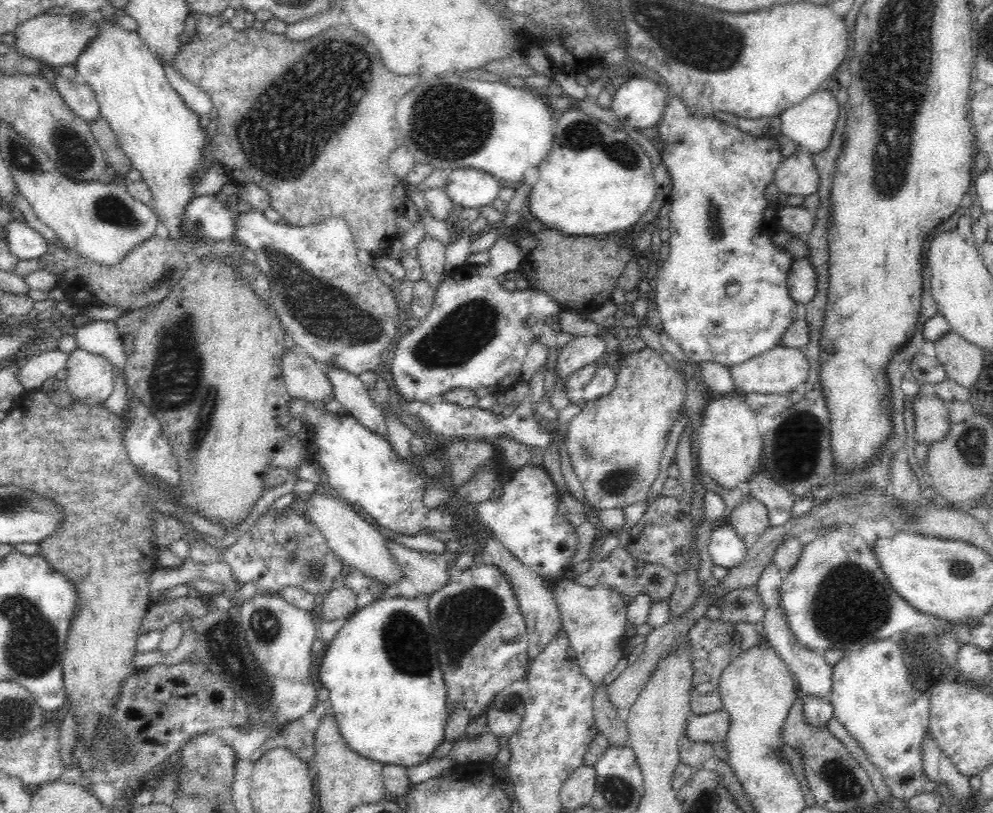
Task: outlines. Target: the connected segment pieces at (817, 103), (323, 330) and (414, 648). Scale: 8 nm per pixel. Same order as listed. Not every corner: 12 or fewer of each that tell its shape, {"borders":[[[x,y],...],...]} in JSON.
{"borders":[[[825,85],[779,118],[784,136],[822,152],[838,118]],[[232,209],[293,345],[357,377],[398,336],[342,217]],[[428,599],[342,620],[319,679],[347,746],[428,762],[446,685]]]}

